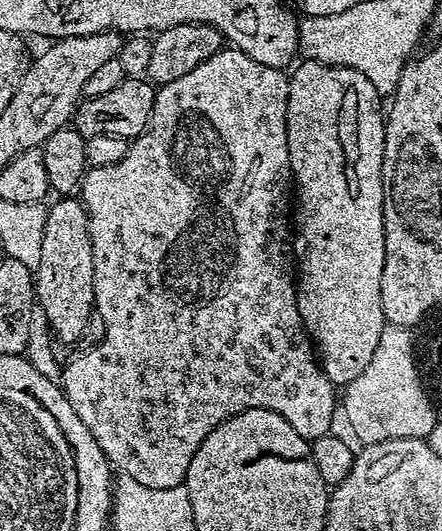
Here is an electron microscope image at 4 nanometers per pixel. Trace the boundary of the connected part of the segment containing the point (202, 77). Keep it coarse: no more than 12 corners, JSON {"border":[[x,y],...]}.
{"border":[[223,46],[80,199],[98,348],[60,387],[185,484],[248,410],[311,442],[290,76]]}

